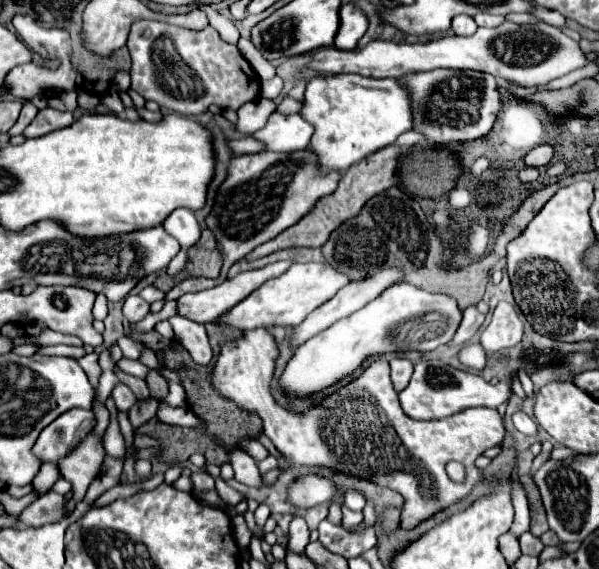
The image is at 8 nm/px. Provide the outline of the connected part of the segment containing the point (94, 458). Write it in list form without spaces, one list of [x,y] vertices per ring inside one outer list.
[[[92,431],[88,435],[88,439],[84,443],[80,443],[78,449],[68,453],[68,457],[58,463],[64,479],[68,479],[72,483],[72,491],[74,491],[72,499],[66,505],[68,507],[66,517],[72,515],[76,503],[82,501],[82,497],[86,495],[90,479],[94,477],[94,473],[98,473],[98,467],[100,467],[102,459],[104,459],[104,449],[102,449],[98,437]]]

